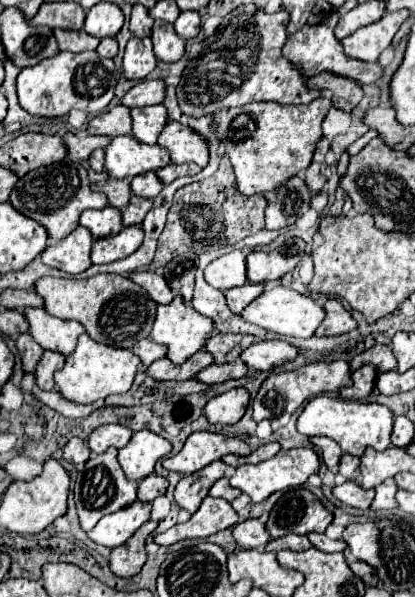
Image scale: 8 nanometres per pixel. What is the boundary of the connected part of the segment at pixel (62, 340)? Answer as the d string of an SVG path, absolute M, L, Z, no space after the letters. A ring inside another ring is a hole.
M28 308L20 312L30 324L32 338L36 338L44 350L54 350L68 356L76 348L76 338L84 332L84 326L78 322L48 316L44 308Z

